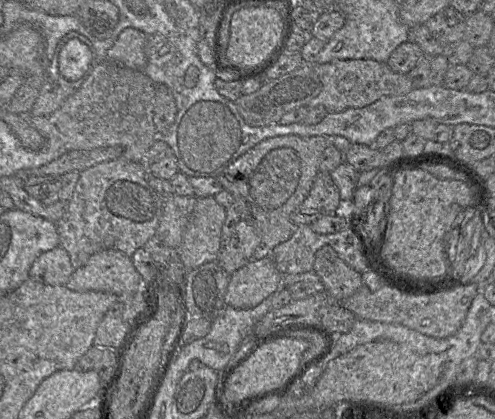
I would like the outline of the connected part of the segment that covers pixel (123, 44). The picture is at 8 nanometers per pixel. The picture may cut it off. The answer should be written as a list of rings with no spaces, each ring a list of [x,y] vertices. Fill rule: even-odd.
[[[126,28],[108,50],[106,59],[144,72],[147,65],[145,46],[146,36],[143,32],[135,28]]]

